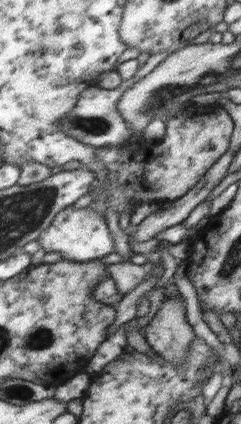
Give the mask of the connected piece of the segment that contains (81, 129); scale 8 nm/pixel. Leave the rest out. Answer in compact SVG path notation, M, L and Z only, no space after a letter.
M132 80L122 81L117 88L107 89L98 88L97 85L87 89L75 101L75 109L71 109L65 116L58 121L58 128L66 133L69 137L74 137L77 141L85 145L100 148L108 145L119 145L129 139L131 132L127 130L125 122L119 117L116 105L122 93L131 88Z

